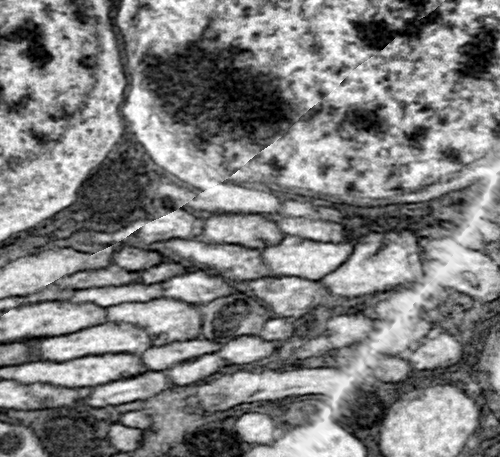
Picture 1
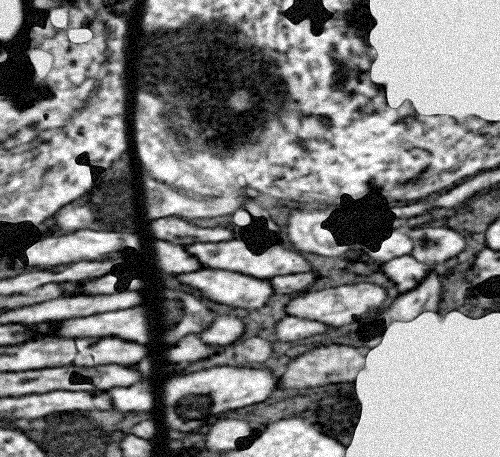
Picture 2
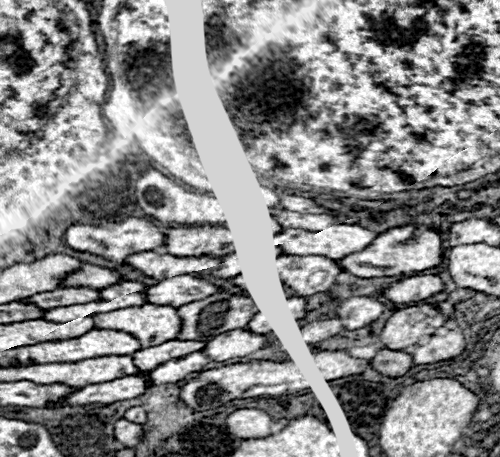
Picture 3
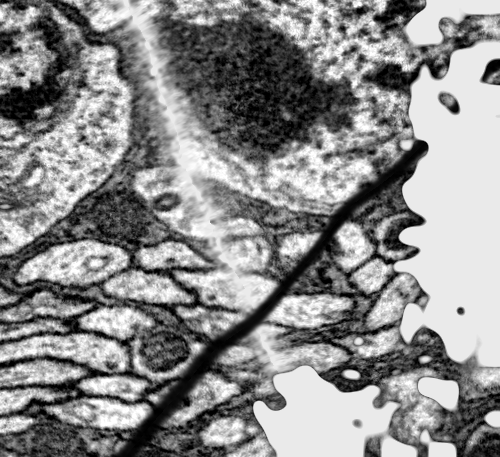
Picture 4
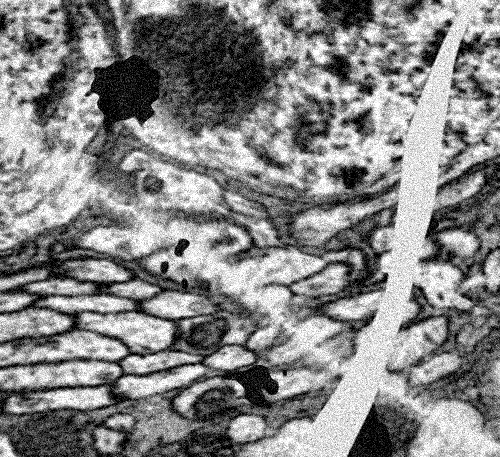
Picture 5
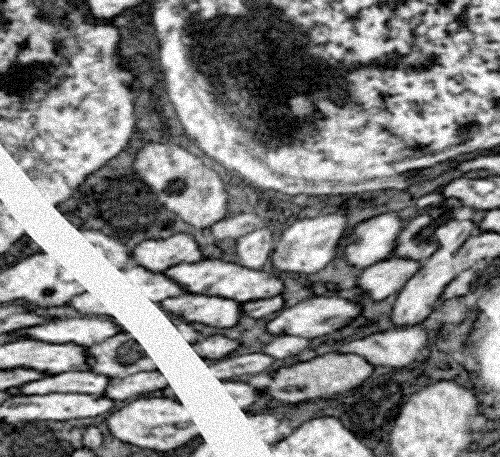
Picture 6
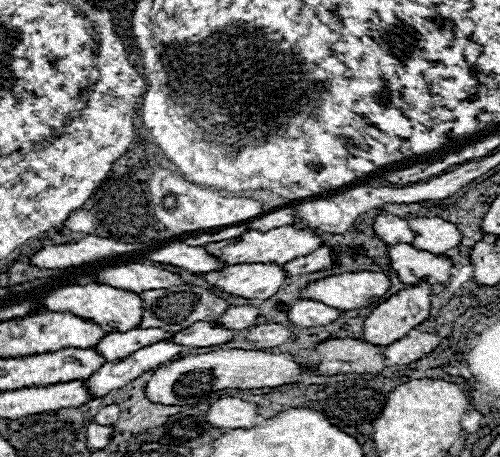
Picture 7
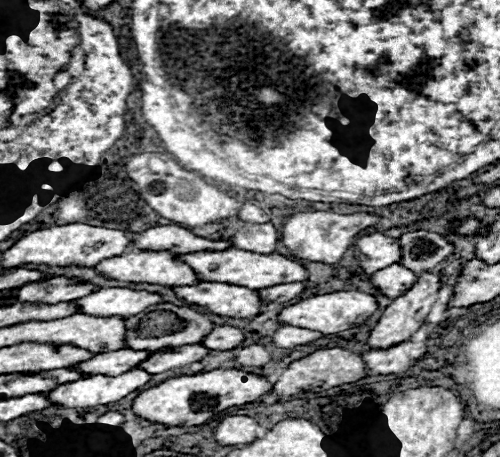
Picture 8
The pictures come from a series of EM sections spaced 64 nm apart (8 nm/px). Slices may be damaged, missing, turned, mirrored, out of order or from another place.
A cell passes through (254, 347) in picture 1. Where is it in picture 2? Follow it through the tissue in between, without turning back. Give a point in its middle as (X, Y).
(188, 350)

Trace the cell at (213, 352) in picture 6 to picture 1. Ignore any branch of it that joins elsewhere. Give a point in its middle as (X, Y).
(277, 329)

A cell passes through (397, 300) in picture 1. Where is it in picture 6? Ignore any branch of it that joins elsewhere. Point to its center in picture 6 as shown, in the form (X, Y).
(310, 319)

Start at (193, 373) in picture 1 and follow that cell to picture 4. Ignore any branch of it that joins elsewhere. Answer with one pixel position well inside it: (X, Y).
(95, 412)

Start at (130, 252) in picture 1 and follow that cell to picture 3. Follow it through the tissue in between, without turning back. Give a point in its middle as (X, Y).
(94, 277)

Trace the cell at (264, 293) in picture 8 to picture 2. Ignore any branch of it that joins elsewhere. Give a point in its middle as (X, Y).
(283, 285)

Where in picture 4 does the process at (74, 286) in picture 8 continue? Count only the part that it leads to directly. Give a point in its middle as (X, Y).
(43, 303)

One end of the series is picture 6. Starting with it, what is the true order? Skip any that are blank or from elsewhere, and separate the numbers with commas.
6, 4, 8, 2, 7, 5, 3, 1

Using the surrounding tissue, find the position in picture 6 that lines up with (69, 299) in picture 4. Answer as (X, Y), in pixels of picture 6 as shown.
(47, 310)

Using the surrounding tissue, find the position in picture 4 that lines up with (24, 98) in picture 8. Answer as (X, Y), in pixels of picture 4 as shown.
(32, 116)

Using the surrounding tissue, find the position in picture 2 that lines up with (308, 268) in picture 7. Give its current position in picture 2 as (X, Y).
(306, 285)

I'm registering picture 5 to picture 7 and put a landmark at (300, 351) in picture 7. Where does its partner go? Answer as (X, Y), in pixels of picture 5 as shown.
(306, 366)

